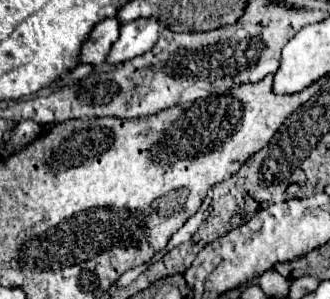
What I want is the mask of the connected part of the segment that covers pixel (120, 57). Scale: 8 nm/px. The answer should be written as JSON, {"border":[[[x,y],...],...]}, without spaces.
{"border":[[[137,18],[121,26],[119,40],[113,44],[107,62],[119,64],[149,52],[159,40],[159,22],[155,18]]]}

